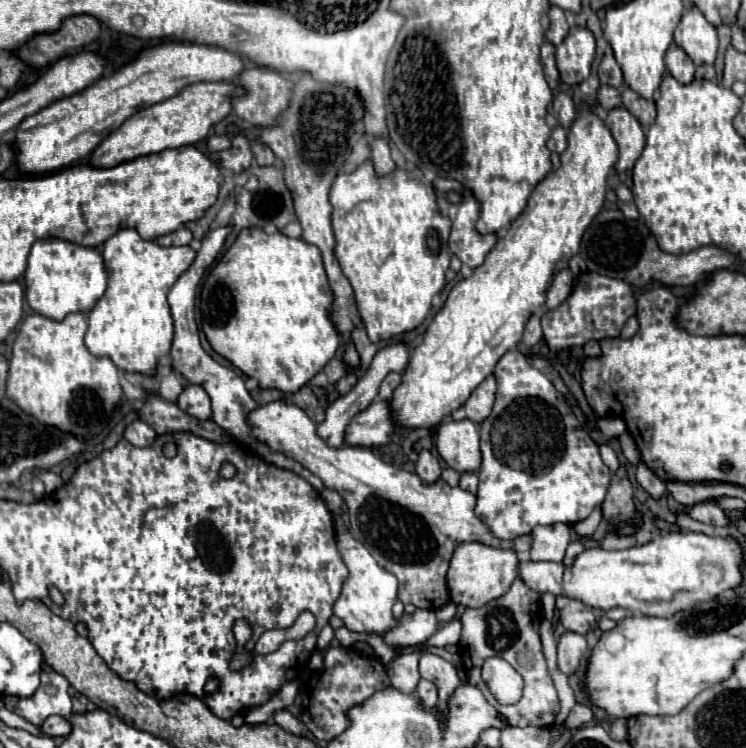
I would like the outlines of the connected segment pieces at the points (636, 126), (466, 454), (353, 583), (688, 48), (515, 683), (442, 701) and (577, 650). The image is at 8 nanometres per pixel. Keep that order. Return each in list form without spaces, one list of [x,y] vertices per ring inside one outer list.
[[[620,107],[620,109],[612,109],[608,113],[606,125],[612,131],[612,135],[618,143],[618,149],[620,149],[620,157],[618,157],[614,169],[616,171],[632,169],[646,145],[646,135],[644,135],[640,121],[628,109]]]
[[[448,421],[442,425],[442,435],[438,435],[436,449],[454,471],[476,473],[482,463],[478,441],[478,427],[472,421]]]
[[[334,515],[334,521],[336,521],[338,549],[342,553],[342,559],[348,567],[348,571],[350,571],[348,581],[344,583],[342,595],[336,601],[334,611],[350,631],[354,631],[354,633],[376,633],[376,635],[384,637],[390,629],[398,627],[398,619],[392,613],[392,607],[398,601],[398,579],[392,573],[388,573],[386,569],[382,569],[376,563],[376,559],[370,555],[370,551],[348,533],[342,517]]]
[[[696,7],[682,15],[674,31],[674,41],[680,49],[686,51],[686,55],[696,65],[704,63],[712,65],[716,59],[716,49],[718,49],[716,29],[704,19],[704,15]]]
[[[500,655],[486,659],[482,665],[482,679],[504,705],[517,703],[522,697],[524,681],[522,676]]]
[[[426,653],[420,659],[420,675],[428,681],[434,681],[434,685],[438,687],[438,705],[436,705],[436,709],[444,715],[446,709],[448,709],[448,699],[460,687],[460,677],[458,677],[456,667],[448,661],[444,661],[438,655]]]
[[[564,633],[558,641],[558,669],[564,675],[576,673],[582,657],[586,655],[586,639],[578,633]]]

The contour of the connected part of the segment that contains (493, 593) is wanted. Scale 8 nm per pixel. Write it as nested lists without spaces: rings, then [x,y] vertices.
[[[462,543],[452,555],[448,569],[448,591],[450,599],[456,605],[464,607],[484,607],[496,597],[502,597],[508,591],[508,585],[518,577],[518,557],[514,551],[494,549],[482,543]]]

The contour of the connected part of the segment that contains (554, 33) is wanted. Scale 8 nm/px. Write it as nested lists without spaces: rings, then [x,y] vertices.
[[[550,7],[550,27],[546,31],[546,39],[554,45],[560,45],[560,41],[566,37],[568,33],[568,21],[566,21],[566,15],[560,7]]]

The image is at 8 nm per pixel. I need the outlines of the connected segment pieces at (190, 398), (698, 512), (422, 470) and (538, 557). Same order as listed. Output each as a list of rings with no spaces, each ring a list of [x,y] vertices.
[[[188,385],[188,387],[184,387],[182,395],[178,397],[178,405],[188,415],[192,415],[192,417],[196,417],[200,421],[208,421],[212,417],[210,397],[208,397],[208,393],[200,385]]]
[[[710,501],[696,503],[690,509],[690,517],[694,517],[696,521],[702,521],[702,523],[708,523],[708,525],[716,525],[716,527],[730,525],[730,517],[724,513],[724,509],[720,509],[716,503],[710,503]]]
[[[422,451],[416,461],[416,473],[424,485],[432,485],[440,479],[442,465],[440,465],[438,457],[434,457],[430,451]]]
[[[564,523],[538,525],[532,531],[530,559],[532,561],[562,563],[566,547],[568,547],[570,541],[572,541],[572,537],[570,537],[570,527],[568,525],[564,525]]]

